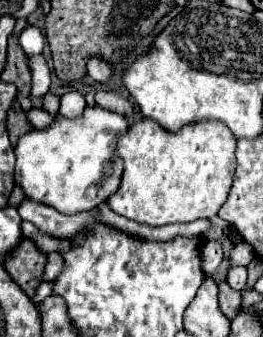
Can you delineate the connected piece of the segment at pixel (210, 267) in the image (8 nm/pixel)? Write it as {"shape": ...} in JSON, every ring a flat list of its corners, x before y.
{"shape":[[206,240,202,246,202,270,204,274,214,274,222,262,222,246,216,240]]}

